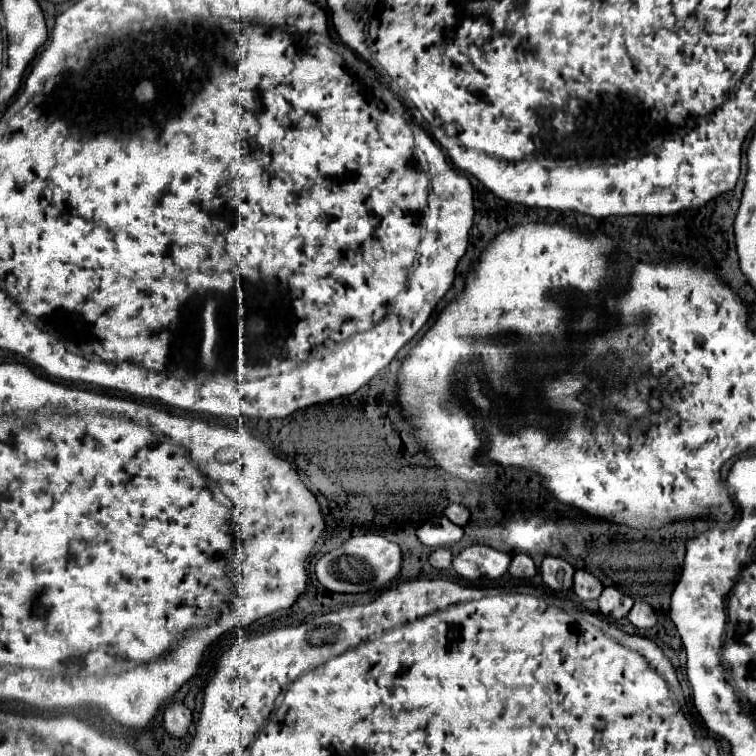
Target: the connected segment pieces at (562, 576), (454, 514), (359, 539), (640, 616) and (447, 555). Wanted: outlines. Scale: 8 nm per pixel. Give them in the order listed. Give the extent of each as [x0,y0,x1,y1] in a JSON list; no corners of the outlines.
[[541,556,575,590],[445,504,471,526],[315,534,403,594],[629,602,657,628],[429,548,453,570]]

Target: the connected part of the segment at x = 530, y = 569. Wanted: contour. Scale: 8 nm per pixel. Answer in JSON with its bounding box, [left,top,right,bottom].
[509,554,537,580]

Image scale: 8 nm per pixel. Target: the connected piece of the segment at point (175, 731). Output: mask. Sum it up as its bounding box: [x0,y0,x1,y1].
[163,702,191,738]

